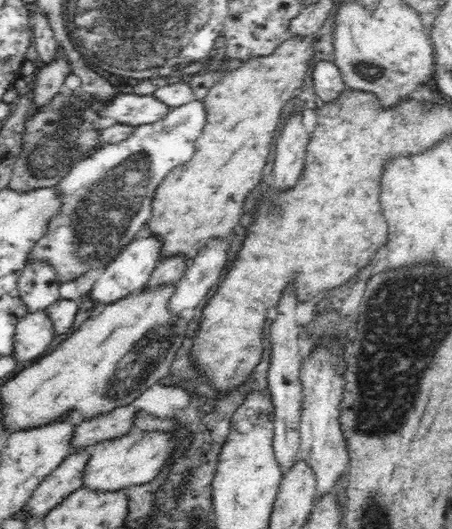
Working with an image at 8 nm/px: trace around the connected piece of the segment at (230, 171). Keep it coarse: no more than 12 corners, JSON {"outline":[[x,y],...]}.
{"outline":[[290,37],[209,87],[195,152],[144,233],[162,260],[227,239],[304,87]]}

